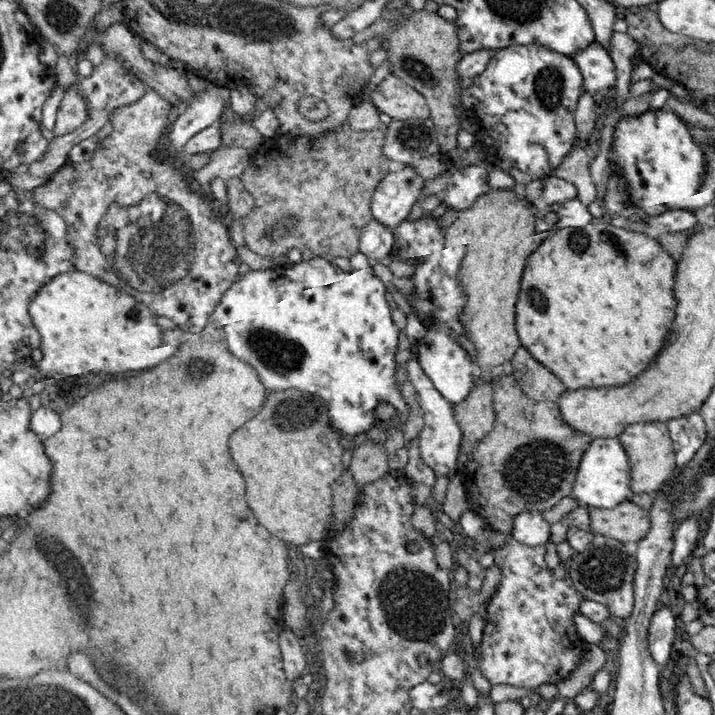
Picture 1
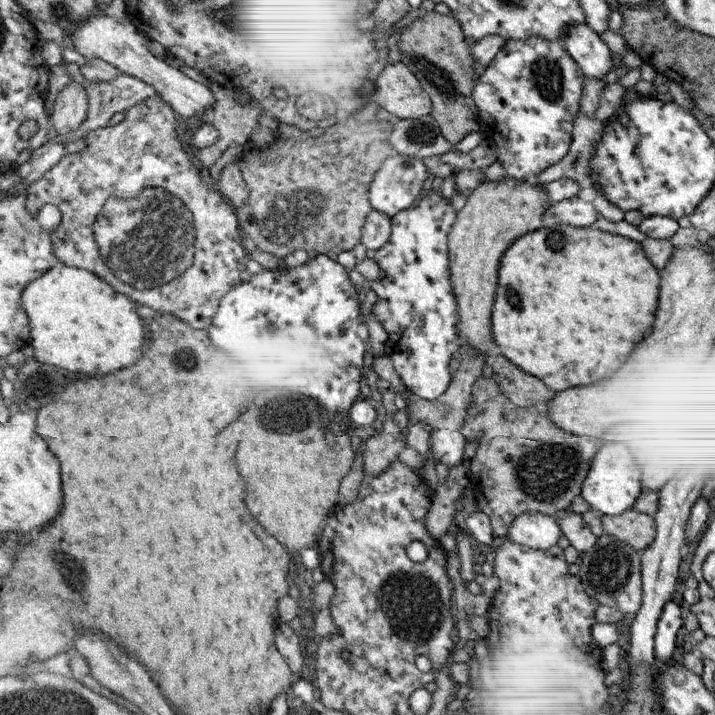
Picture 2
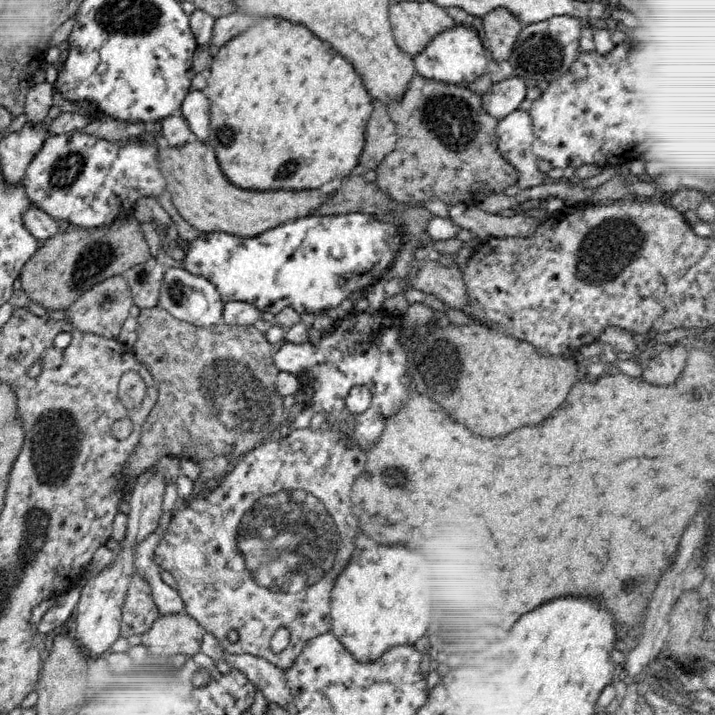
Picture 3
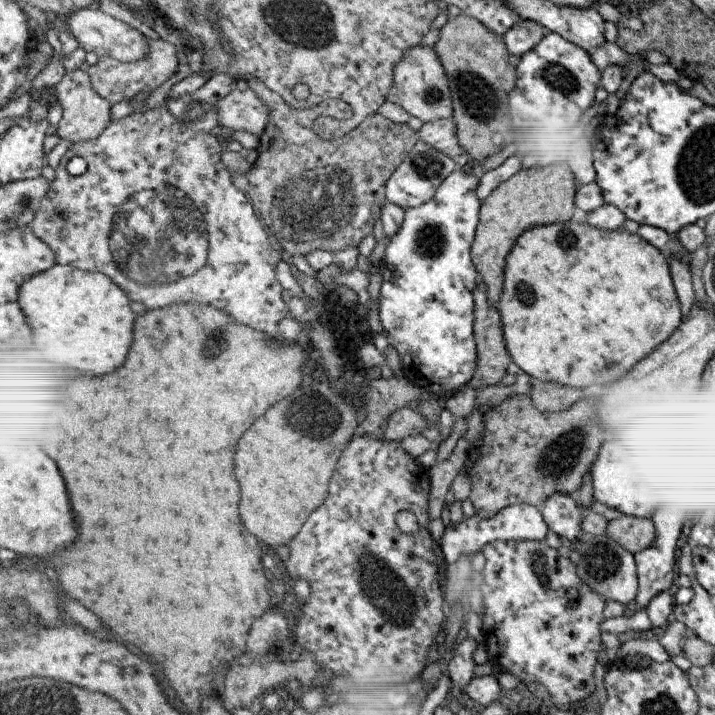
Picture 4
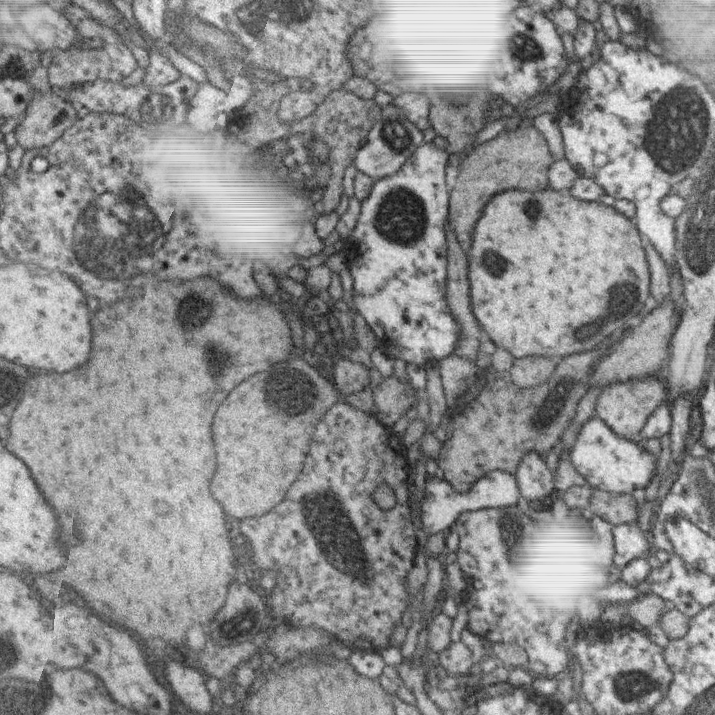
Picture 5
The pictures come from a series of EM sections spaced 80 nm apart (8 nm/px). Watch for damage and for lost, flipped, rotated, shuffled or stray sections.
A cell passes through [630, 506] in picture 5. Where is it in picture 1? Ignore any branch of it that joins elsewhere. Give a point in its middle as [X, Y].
[629, 523]

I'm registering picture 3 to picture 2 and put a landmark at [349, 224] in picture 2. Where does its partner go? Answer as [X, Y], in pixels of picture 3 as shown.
[243, 342]

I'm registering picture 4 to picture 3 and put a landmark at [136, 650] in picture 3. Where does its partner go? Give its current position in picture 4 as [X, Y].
[75, 70]

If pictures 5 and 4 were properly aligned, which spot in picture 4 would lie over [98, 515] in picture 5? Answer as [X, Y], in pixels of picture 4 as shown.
[124, 538]

